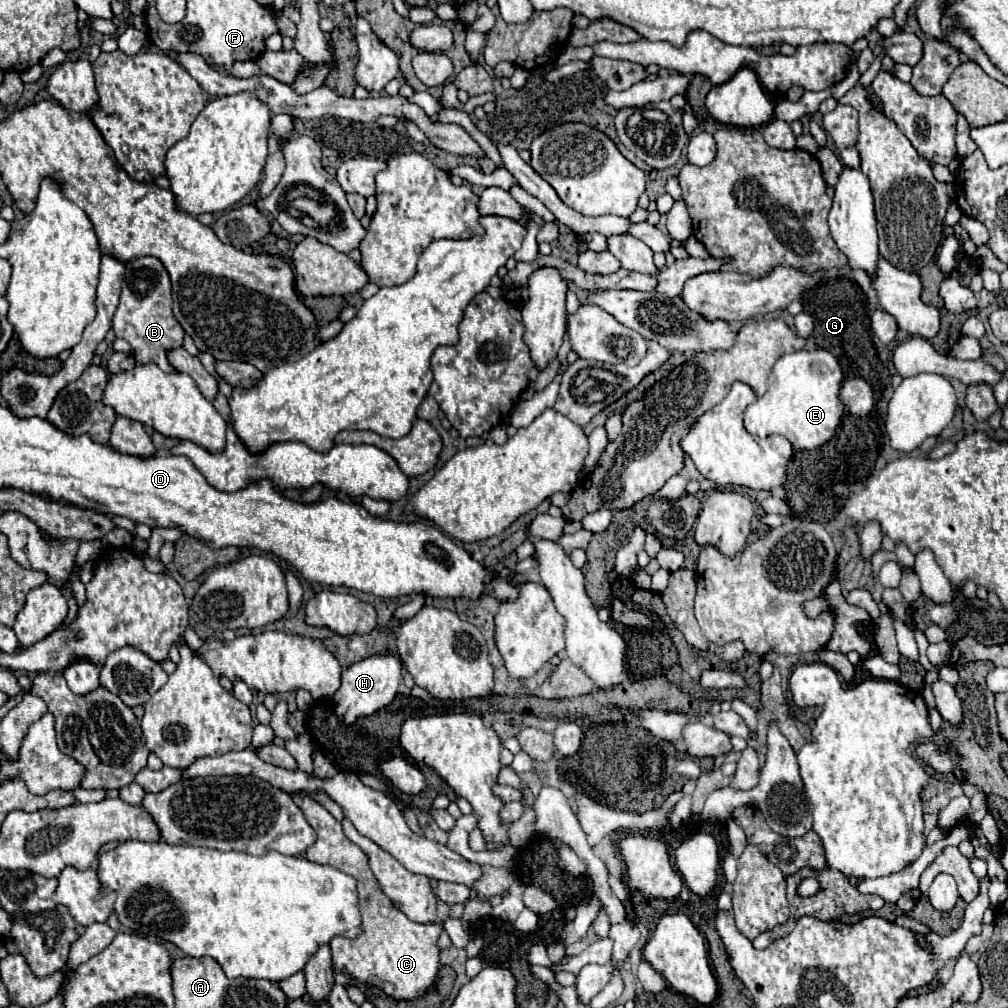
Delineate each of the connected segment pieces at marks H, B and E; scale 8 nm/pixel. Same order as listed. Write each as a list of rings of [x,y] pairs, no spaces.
[[[384,653],[384,655],[370,655],[358,663],[352,663],[346,671],[342,671],[342,685],[334,693],[336,713],[342,717],[342,721],[352,725],[358,717],[372,715],[378,709],[392,703],[392,699],[396,697],[398,685],[402,681],[402,669],[404,669],[404,663],[398,655]]]
[[[140,257],[126,265],[120,305],[112,319],[116,337],[126,339],[134,349],[136,363],[156,363],[162,371],[176,371],[166,353],[174,347],[182,347],[184,329],[172,315],[172,285],[168,271],[156,257]]]
[[[802,349],[780,357],[770,373],[768,391],[758,397],[756,403],[746,407],[746,431],[756,437],[774,433],[784,435],[794,449],[816,449],[824,445],[834,437],[844,415],[844,405],[838,395],[842,377],[844,375],[836,357],[826,349]]]

